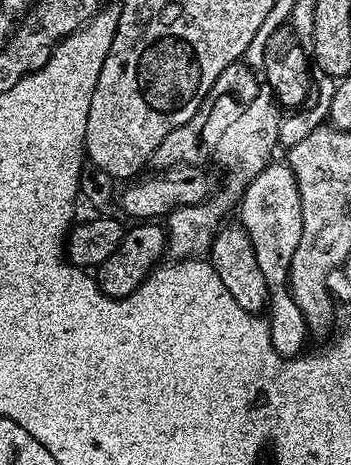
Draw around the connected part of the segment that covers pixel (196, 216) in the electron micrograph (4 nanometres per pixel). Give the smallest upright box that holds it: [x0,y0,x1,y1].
[166,98,284,261]

